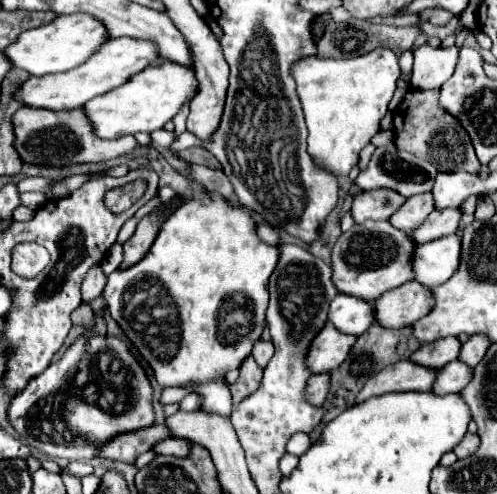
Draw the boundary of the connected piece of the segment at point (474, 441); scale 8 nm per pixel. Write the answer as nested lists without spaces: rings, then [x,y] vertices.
[[[466,433],[464,439],[454,447],[454,453],[456,453],[458,459],[464,459],[464,457],[472,455],[478,445],[480,445],[480,437],[478,435],[472,435],[472,433]]]

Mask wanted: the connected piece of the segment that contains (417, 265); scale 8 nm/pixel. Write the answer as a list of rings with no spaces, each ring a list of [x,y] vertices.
[[[448,235],[436,241],[422,243],[414,249],[412,255],[412,271],[414,281],[432,289],[450,279],[452,271],[456,271],[460,259],[460,237]]]

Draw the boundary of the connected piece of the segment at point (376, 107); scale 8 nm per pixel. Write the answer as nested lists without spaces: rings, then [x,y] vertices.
[[[386,47],[352,59],[322,59],[308,55],[290,67],[308,127],[308,153],[312,161],[336,177],[348,177],[360,161],[360,151],[380,131],[388,103],[400,75],[398,57]]]

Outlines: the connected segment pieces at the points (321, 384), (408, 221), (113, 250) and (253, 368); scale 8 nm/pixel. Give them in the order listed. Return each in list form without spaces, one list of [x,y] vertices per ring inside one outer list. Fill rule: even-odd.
[[[322,373],[322,375],[312,375],[308,379],[308,385],[306,385],[306,391],[304,391],[304,397],[308,403],[320,407],[324,403],[328,395],[328,373]]]
[[[432,193],[414,195],[390,217],[390,225],[408,233],[412,231],[412,227],[420,225],[432,211],[434,211]]]
[[[120,245],[110,247],[108,257],[106,257],[106,259],[104,259],[104,263],[102,263],[104,273],[106,273],[106,275],[108,275],[108,273],[112,273],[112,271],[120,265],[120,261],[122,261],[122,247],[120,247]]]
[[[252,355],[244,361],[244,367],[240,367],[240,379],[238,383],[230,385],[232,391],[232,403],[240,403],[244,401],[248,395],[252,395],[262,381],[262,367],[258,367],[258,363],[252,359]]]

